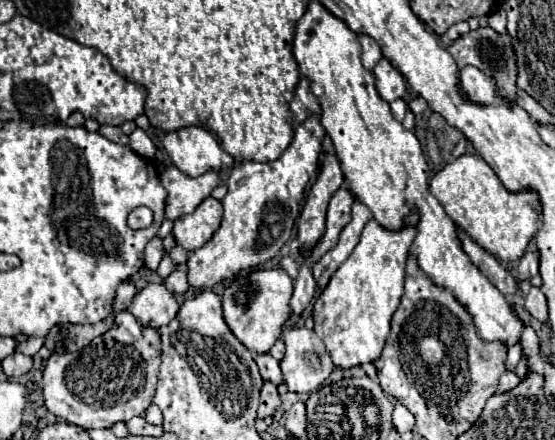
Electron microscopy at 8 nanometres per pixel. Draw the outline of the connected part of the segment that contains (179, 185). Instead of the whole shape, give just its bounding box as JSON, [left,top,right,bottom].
[160,165,220,221]

